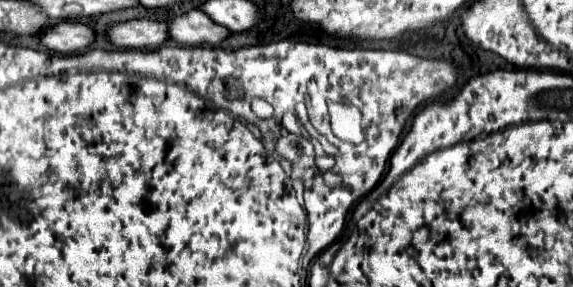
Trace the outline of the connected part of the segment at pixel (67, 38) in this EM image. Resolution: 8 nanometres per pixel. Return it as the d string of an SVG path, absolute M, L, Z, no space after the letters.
M60 22L52 28L48 28L46 32L42 32L40 40L52 52L70 54L70 52L78 52L82 48L88 48L96 40L96 34L86 24Z

